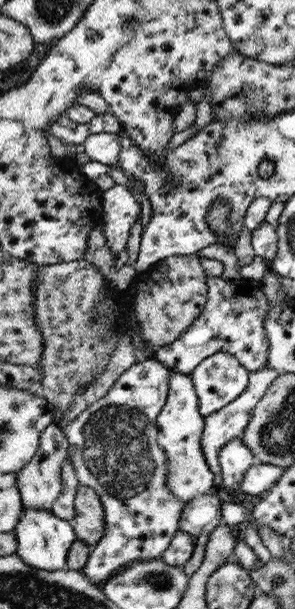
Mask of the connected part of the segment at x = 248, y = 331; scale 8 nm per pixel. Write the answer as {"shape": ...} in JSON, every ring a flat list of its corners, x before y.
{"shape":[[209,276,207,279,208,308,203,308,204,316,200,316,196,324,191,324,192,328,187,328,186,336,180,335,174,343,157,347,153,358,163,362,172,371,177,370,187,375,204,359,219,352,231,353,237,357,250,373,265,369,270,345,264,330,264,319,272,304,263,292,262,284,242,278,227,281]]}

